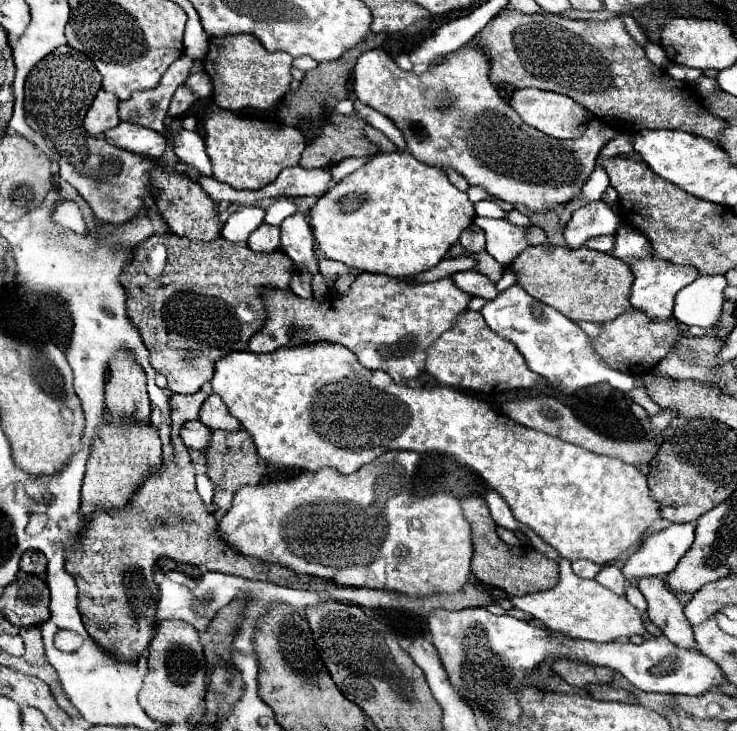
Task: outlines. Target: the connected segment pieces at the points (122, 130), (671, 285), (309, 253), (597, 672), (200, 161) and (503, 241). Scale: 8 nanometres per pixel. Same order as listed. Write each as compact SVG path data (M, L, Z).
M121 122L113 130L107 130L105 136L119 148L137 152L151 159L159 159L167 146L167 140L162 134L129 122Z
M625 222L619 226L615 238L617 238L617 244L615 244L613 256L619 256L621 260L629 262L631 270L635 268L635 284L633 284L633 294L631 294L633 308L647 314L647 318L651 318L653 322L675 320L673 300L681 288L689 286L699 276L699 270L695 270L693 266L677 266L677 264L669 264L667 260L655 258L653 250L649 248L647 236L641 234L641 230L637 230Z
M295 212L281 224L281 250L295 262L305 266L311 274L317 272L313 252L313 232L305 214Z
M567 660L553 662L553 672L575 688L587 688L591 684L611 682L613 678L611 668L599 668L599 666L589 666L583 662L567 662Z
M183 130L179 136L175 136L173 150L183 164L197 168L203 176L211 176L211 164L209 164L209 156L205 152L205 140L201 134Z
M475 218L475 224L483 228L487 236L487 252L501 262L503 266L511 264L529 244L525 240L527 228L515 228L507 220L495 220L495 218Z

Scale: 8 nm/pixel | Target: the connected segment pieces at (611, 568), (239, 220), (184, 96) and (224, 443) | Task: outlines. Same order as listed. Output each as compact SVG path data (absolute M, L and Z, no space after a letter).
M615 564L603 566L601 572L595 576L595 580L597 580L601 586L613 590L617 596L625 596L625 586L627 586L627 582L625 582L625 576L621 576L621 570L619 570Z
M237 208L227 218L221 236L231 242L247 242L247 208Z
M179 86L177 92L173 94L171 98L171 106L169 106L169 118L175 118L175 116L183 116L191 104L197 100L195 94L191 94L185 86Z
M241 428L237 432L221 432L213 430L213 440L211 448L207 452L207 462L209 462L209 478L217 486L215 492L215 506L219 512L225 512L237 492L237 488L245 484L259 484L265 476L265 462L257 456L255 444L251 436Z

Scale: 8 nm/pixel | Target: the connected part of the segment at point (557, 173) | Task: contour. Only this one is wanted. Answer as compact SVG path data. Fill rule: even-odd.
M467 44L463 50L453 52L453 54L447 56L439 66L429 68L429 70L423 72L423 74L415 74L415 72L405 72L405 70L401 70L401 68L393 62L393 58L387 56L383 50L369 50L369 52L365 52L365 54L361 54L361 56L357 58L355 72L353 72L353 80L355 80L355 88L353 88L353 90L355 90L355 96L357 96L361 102L365 102L367 106L373 106L377 112L381 112L383 116L387 116L387 118L391 118L391 120L395 122L395 126L397 126L397 128L403 132L403 136L405 136L407 150L409 150L417 160L421 160L421 162L425 162L425 164L429 164L429 166L437 166L437 168L441 168L441 170L455 170L455 172L459 172L459 174L469 182L469 186L481 186L491 198L499 198L499 200L509 202L509 204L513 204L513 206L523 206L523 208L527 208L529 212L547 212L547 210L553 210L555 206L565 206L565 204L573 202L575 198L581 196L583 184L589 180L591 172L595 170L595 166L597 166L597 156L599 156L601 148L603 148L607 142L611 142L615 136L619 136L619 132L617 132L615 128L607 126L607 124L601 124L599 120L593 120L593 122L589 122L589 126L587 126L587 130L585 130L585 134L583 134L581 138L557 140L557 138L545 136L543 132L537 132L535 128L529 128L529 124L525 124L525 122L517 116L517 112L513 112L513 108L509 108L509 102L505 102L505 100L499 96L497 88L495 88L493 82L489 80L489 68L491 68L489 58L487 58L485 50L483 50L479 44Z

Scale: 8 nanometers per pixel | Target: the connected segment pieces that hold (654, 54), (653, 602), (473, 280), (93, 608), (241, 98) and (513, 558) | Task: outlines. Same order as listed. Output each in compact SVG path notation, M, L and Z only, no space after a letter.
M647 42L647 44L645 44L645 52L647 52L647 58L649 58L653 64L657 64L659 68L665 68L665 66L669 64L669 58L667 58L665 50L663 50L659 44Z
M643 576L637 588L649 604L647 614L651 622L663 630L663 636L679 648L695 648L691 624L683 614L681 602L667 590L667 584L657 576Z
M465 270L465 272L453 274L453 282L461 290L465 290L469 296L479 296L479 298L485 298L485 300L495 300L499 296L497 286L475 270Z
M203 390L189 396L173 394L169 398L175 460L167 466L157 468L157 472L153 472L153 476L149 476L149 480L145 480L145 484L137 488L133 500L129 500L129 508L93 512L93 516L75 536L73 544L65 550L65 570L75 578L75 584L79 588L79 612L83 614L83 624L93 640L111 650L117 658L137 660L147 654L147 646L157 626L155 608L159 602L153 582L153 564L163 556L191 566L205 566L213 572L269 580L289 588L309 588L317 592L329 590L329 596L333 600L345 600L367 608L405 608L413 610L415 614L427 614L435 608L463 610L473 606L487 606L499 598L489 586L479 586L473 582L465 584L465 588L455 594L433 594L421 598L411 598L391 590L343 586L333 584L333 580L325 578L301 576L289 568L281 568L279 564L261 564L251 556L241 556L233 552L233 548L225 548L225 540L217 536L217 518L207 510L201 496L197 494L193 462L187 446L179 436L185 422L199 418L199 410L205 398L207 394Z
M247 34L227 36L227 38L211 38L209 52L203 60L205 72L213 82L213 100L219 108L225 110L241 110L241 108L271 108L281 96L285 96L291 78L291 62L293 58L285 52L267 52L259 40Z
M465 496L461 500L461 508L465 514L465 520L471 524L471 538L473 538L473 560L471 560L471 572L477 580L489 586L503 588L509 596L521 596L529 592L549 590L559 580L559 564L551 558L547 558L543 552L535 548L511 548L507 546L495 532L497 524L493 522L489 508L483 498L479 496Z

